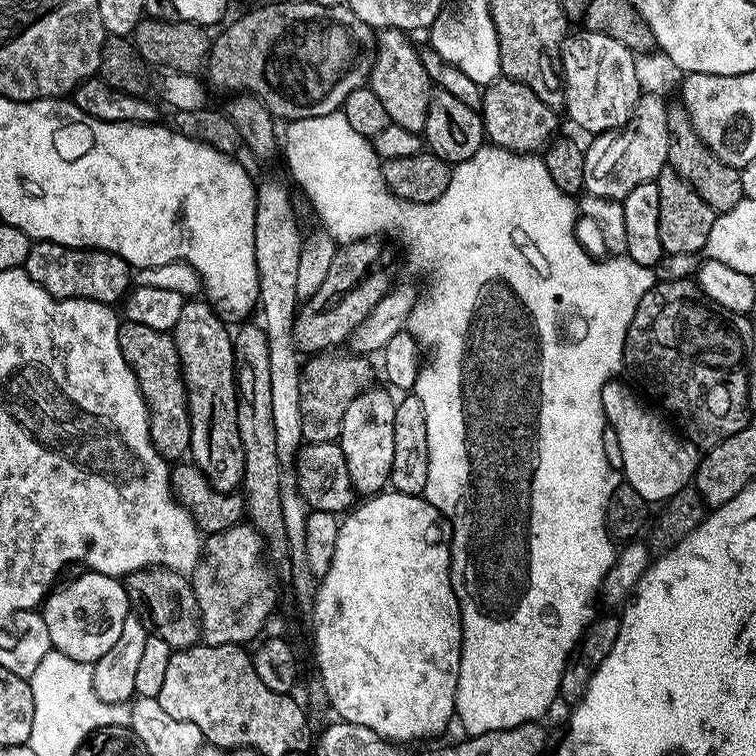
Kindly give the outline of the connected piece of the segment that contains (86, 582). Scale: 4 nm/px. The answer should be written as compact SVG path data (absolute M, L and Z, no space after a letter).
M91 570L85 571L82 578L68 580L65 585L65 588L57 587L42 605L46 630L50 630L55 651L83 664L92 664L118 642L122 622L130 615L128 592L117 577Z

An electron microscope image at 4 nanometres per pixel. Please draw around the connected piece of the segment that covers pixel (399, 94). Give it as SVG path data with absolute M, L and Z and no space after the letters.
M401 28L379 29L370 86L374 94L378 94L391 123L402 126L402 130L420 134L426 126L426 114L434 85L426 74L426 66L420 60L418 48L415 48L408 40L411 40L409 33Z

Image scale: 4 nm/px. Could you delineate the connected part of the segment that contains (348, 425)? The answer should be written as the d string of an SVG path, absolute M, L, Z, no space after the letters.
M373 386L368 391L358 394L350 406L346 406L346 418L342 418L342 430L338 441L342 454L346 458L346 470L350 474L350 482L361 497L371 498L383 491L392 475L394 462L394 410L396 400L391 391L383 392L379 386Z

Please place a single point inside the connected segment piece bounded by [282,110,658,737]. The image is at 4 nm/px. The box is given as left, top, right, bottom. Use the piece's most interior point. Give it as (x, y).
(526, 327)

